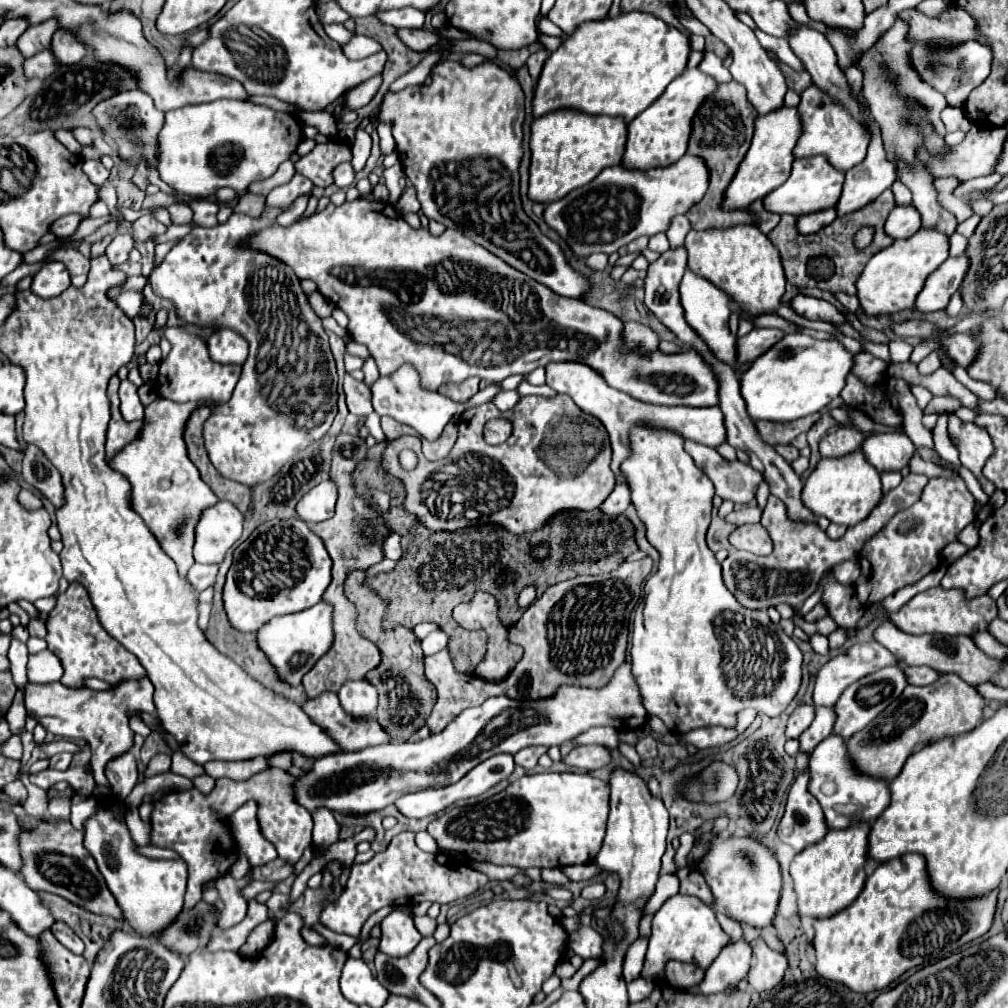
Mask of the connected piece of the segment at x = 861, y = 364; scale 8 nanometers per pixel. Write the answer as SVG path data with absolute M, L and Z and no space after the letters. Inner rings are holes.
M857 353L857 367L853 367L853 373L867 385L875 387L879 383L885 383L885 369L887 369L887 363L883 363L881 359L873 357L871 353Z

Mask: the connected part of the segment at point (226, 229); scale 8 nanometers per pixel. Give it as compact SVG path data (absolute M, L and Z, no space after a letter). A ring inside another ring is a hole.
M267 207L265 213L261 215L261 219L251 219L251 217L245 215L245 213L233 213L227 223L219 223L219 225L215 225L215 227L195 227L187 237L181 239L179 245L175 245L175 247L165 255L165 259L161 261L161 265L159 265L159 267L151 273L151 277L149 277L149 283L153 285L155 293L157 293L159 297L169 299L171 303L175 303L177 315L179 315L185 323L215 325L217 329L229 327L229 329L239 331L239 333L249 341L249 357L247 357L245 363L242 365L239 383L237 383L231 399L229 399L227 403L223 403L223 405L219 405L219 407L213 409L213 415L207 419L205 431L203 431L203 433L205 433L205 447L207 447L209 459L211 459L211 463L215 465L215 469L217 469L223 477L233 479L233 481L237 481L237 483L241 483L241 485L247 485L247 487L255 487L255 485L259 485L259 483L263 483L263 481L269 481L277 471L281 471L281 467L283 467L293 455L297 455L299 451L303 451L309 443L321 439L321 437L329 431L329 427L331 427L331 423L333 423L333 419L335 419L335 415L337 415L337 371L335 371L335 359L333 359L333 355L331 355L329 341L327 341L327 333L323 331L321 319L313 313L311 305L307 303L307 297L305 297L305 293L303 293L303 289L301 289L301 285L299 285L297 275L293 273L293 269L291 269L289 265L285 265L285 263L281 263L281 261L277 261L277 259L273 259L273 257L269 257L269 255L265 255L265 253L249 251L249 249L245 249L245 247L241 245L243 239L245 239L247 235L251 235L253 231L259 231L259 229L263 229L263 227L273 225L279 213L281 213L279 209ZM313 389L323 389L323 391L327 393L327 397L311 397Z

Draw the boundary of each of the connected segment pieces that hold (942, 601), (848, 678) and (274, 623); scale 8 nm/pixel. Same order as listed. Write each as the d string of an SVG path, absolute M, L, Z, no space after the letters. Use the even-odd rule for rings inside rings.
M933 587L929 591L917 593L909 603L905 603L897 613L891 613L889 619L901 627L903 633L911 633L911 635L921 635L921 633L941 633L941 635L973 635L977 631L987 631L989 623L997 617L997 605L989 595L983 595L981 599L965 599L965 595L961 595L961 591L951 589L945 591L943 587Z
M877 641L871 643L855 643L847 649L847 653L841 653L837 657L833 657L829 663L825 663L817 675L815 681L815 691L813 691L813 701L817 707L833 707L833 703L837 703L841 691L845 687L849 687L851 683L855 683L857 679L863 679L883 667L889 665L899 665L901 659L897 655L893 655L891 651L887 651L883 645L879 645Z
M319 601L317 605L301 613L271 619L265 627L261 627L257 643L275 665L281 679L289 685L299 685L301 677L333 647L333 639L333 605L327 601Z

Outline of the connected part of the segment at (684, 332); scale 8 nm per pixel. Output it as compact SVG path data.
M675 249L675 251L665 251L655 263L647 267L647 277L645 277L645 305L649 311L655 313L655 317L669 329L673 331L685 345L691 345L695 351L701 351L705 359L709 359L709 351L705 351L705 343L693 335L691 327L685 323L681 315L681 303L679 303L679 281L683 277L683 271L687 267L687 251L685 249Z

